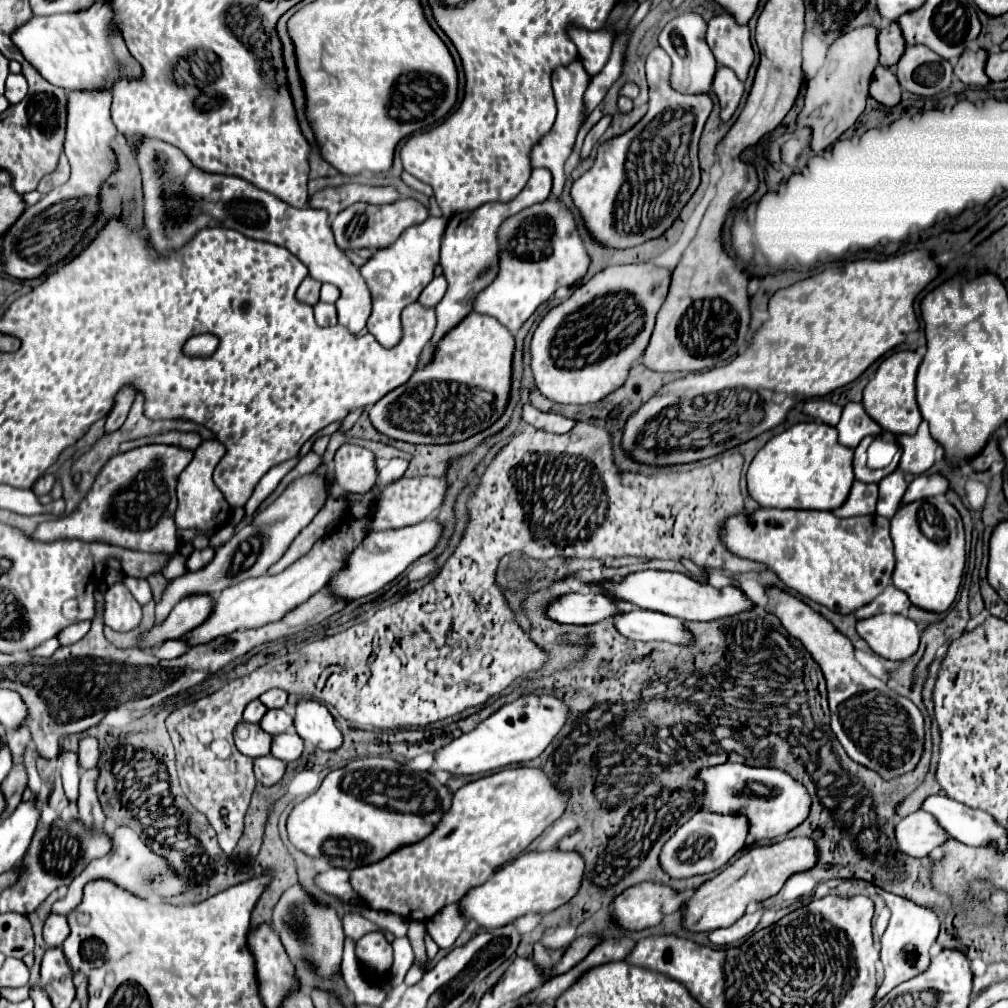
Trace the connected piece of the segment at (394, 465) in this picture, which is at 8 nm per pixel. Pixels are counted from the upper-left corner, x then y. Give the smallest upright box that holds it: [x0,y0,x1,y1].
[378,458,408,484]

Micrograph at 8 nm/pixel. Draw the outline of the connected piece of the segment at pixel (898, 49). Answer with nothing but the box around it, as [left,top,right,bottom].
[878,22,906,66]

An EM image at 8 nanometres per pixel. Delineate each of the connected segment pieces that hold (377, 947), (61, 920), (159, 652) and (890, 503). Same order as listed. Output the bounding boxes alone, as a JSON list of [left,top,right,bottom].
[[356,932,393,984],[44,914,68,948],[154,638,188,658],[876,470,906,518]]

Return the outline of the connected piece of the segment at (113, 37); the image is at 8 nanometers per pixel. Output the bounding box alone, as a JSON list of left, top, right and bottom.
[12,2,142,90]

